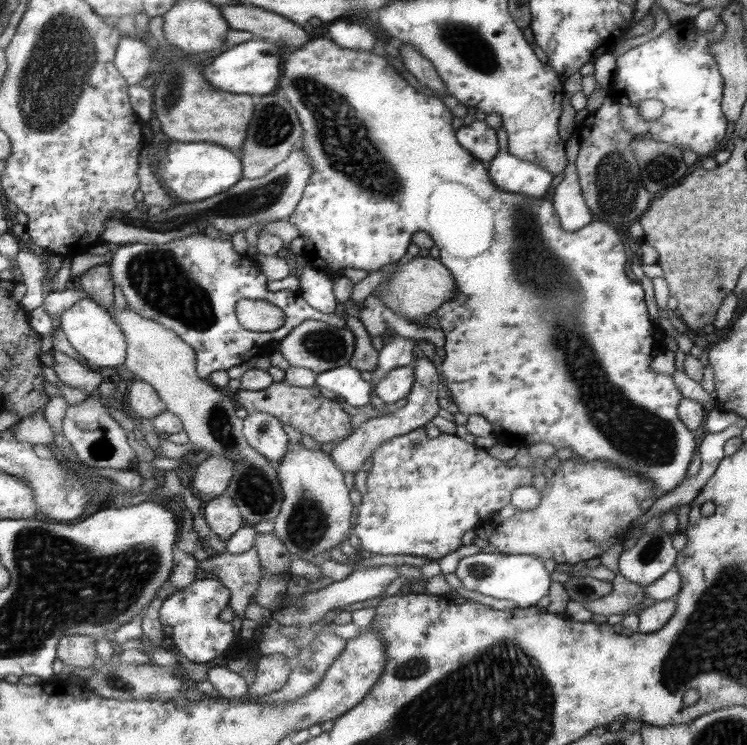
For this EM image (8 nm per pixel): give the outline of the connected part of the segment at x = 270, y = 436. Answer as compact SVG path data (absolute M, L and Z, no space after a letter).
M266 412L248 414L244 419L244 436L260 454L279 464L289 448L289 436L283 422Z

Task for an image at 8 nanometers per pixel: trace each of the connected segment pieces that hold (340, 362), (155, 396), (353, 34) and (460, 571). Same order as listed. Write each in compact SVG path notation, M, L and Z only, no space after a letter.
M306 320L279 341L278 350L289 366L307 368L317 375L349 364L355 349L355 336L345 328L336 328L319 320Z
M134 380L128 389L128 406L137 416L152 420L167 410L159 393L147 381Z
M334 21L329 26L330 36L337 45L358 51L371 51L376 44L377 35L360 23Z
M480 551L462 558L455 573L462 580L466 590L492 596L492 598L500 598L500 600L512 600L512 602L518 602L520 608L528 608L549 594L550 575L544 568L543 561L531 554Z

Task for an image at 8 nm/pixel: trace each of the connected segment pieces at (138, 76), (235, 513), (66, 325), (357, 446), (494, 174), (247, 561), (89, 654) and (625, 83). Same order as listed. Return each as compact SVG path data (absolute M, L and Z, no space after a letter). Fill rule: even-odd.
M127 36L120 39L119 48L115 52L115 67L130 86L146 78L150 64L152 64L152 50L148 48L148 42Z
M225 494L210 499L204 505L203 514L210 530L223 541L243 527L238 505Z
M92 297L82 298L74 304L63 318L63 328L75 349L86 358L88 364L97 369L114 368L127 360L127 337L114 317Z
M422 354L414 362L413 366L415 370L415 381L410 395L406 398L408 400L407 404L398 410L392 409L391 412L388 412L388 415L372 417L362 423L361 426L357 424L352 434L335 444L334 449L329 455L338 467L338 470L341 470L343 474L346 474L346 472L358 472L364 466L364 462L370 458L381 444L392 440L395 436L408 434L408 432L415 428L430 425L432 418L438 414L438 410L440 410L440 406L438 405L440 372L438 372L434 363Z
M504 126L498 130L500 153L489 164L492 181L504 192L544 198L554 179L552 173L535 162L519 160L508 152L508 138Z
M253 546L243 553L216 554L204 560L201 567L218 576L221 583L232 592L230 606L235 613L241 637L247 642L251 641L260 626L257 622L245 618L245 612L256 593L260 578L264 576L258 551Z
M84 635L66 637L60 643L59 658L74 668L94 668L94 662L98 658L96 642L96 638Z
M692 19L683 20L664 31L654 39L648 40L616 57L617 65L612 75L612 82L607 96L621 106L620 120L624 130L636 136L650 136L656 142L664 142L676 148L688 148L698 156L699 160L712 157L718 150L720 140L726 134L726 117L722 109L722 73L715 57L711 55L711 44L717 41L726 31L726 24L721 20L715 24L713 30L699 30L695 28ZM658 99L665 104L664 113L658 121L646 123L639 106L643 100Z

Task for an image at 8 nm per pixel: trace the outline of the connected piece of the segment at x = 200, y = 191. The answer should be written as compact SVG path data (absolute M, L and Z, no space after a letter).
M175 142L167 149L166 157L158 162L155 174L164 189L172 194L176 202L193 203L212 199L212 196L229 191L243 179L243 161L238 154L222 145L204 143Z

